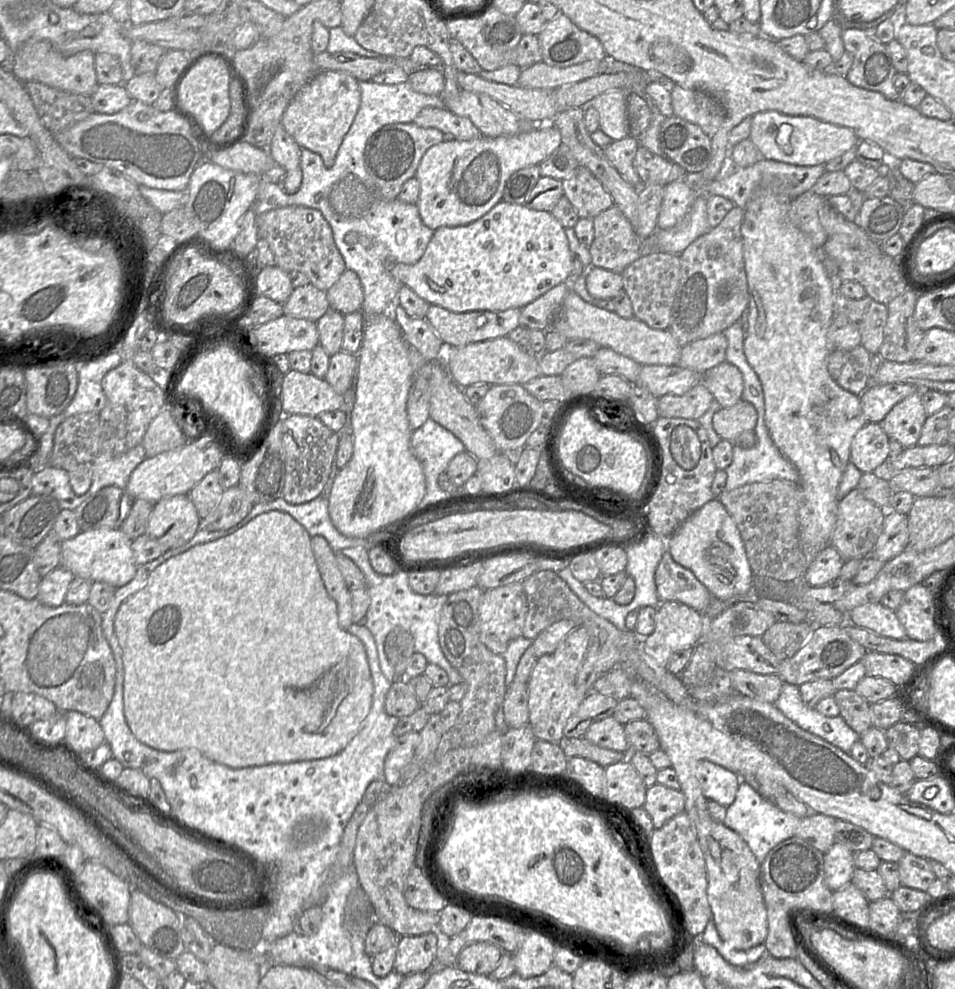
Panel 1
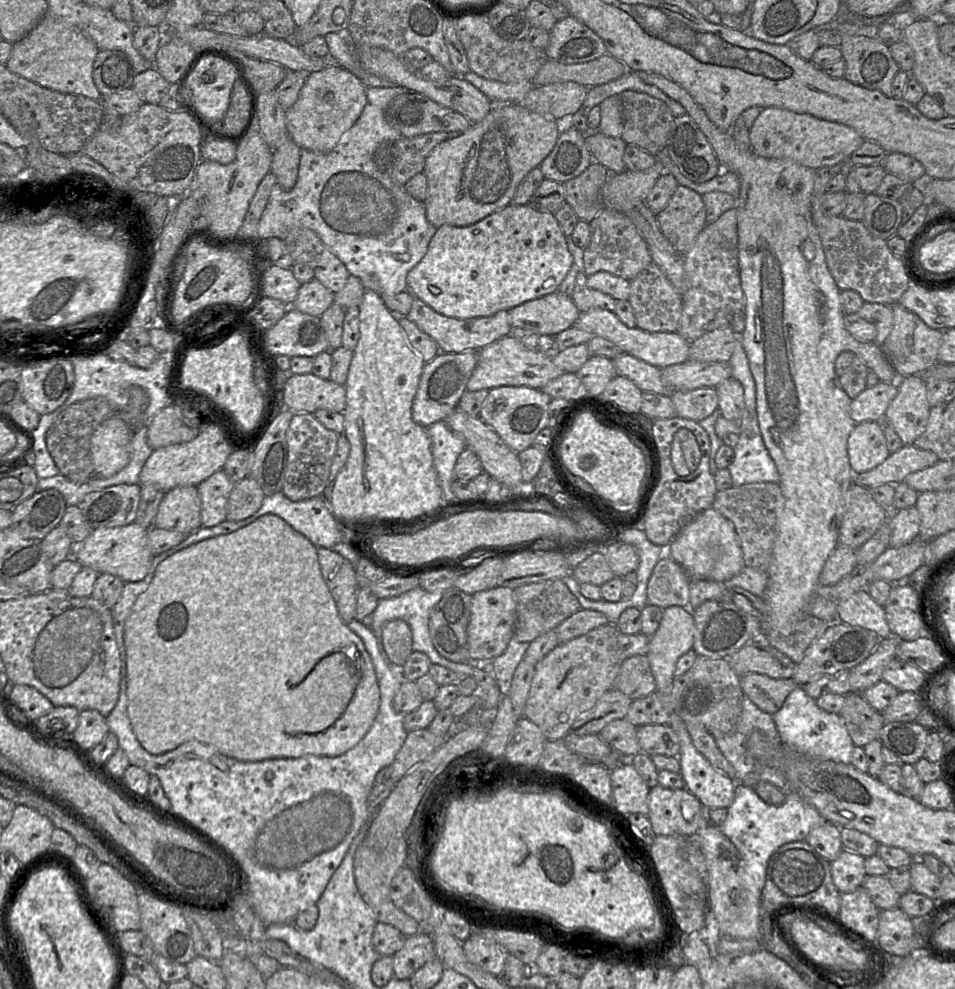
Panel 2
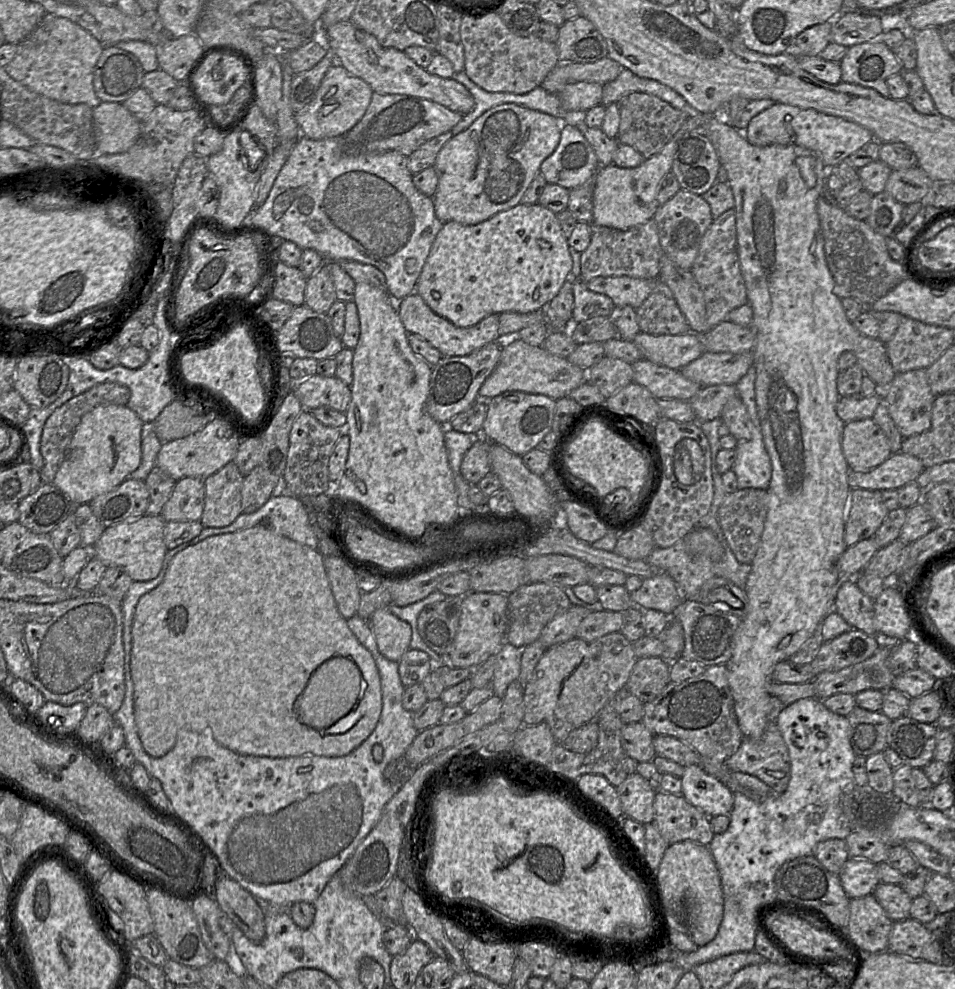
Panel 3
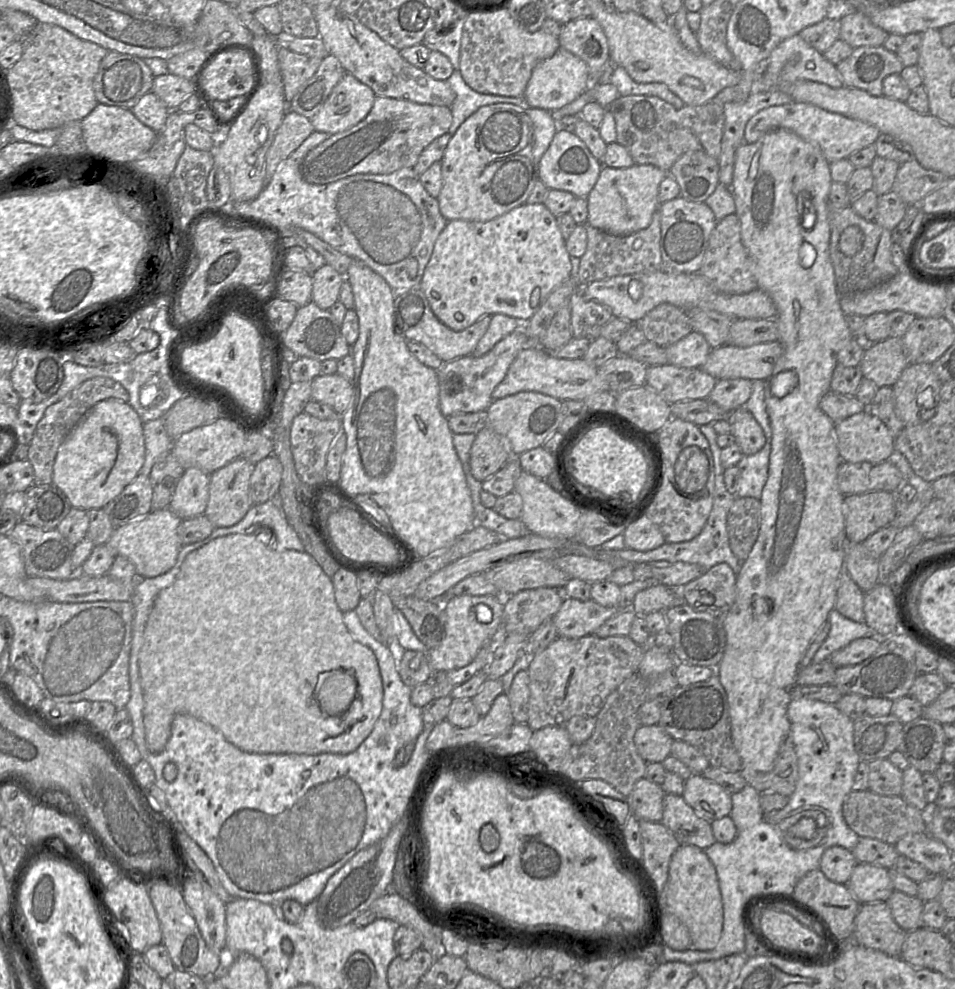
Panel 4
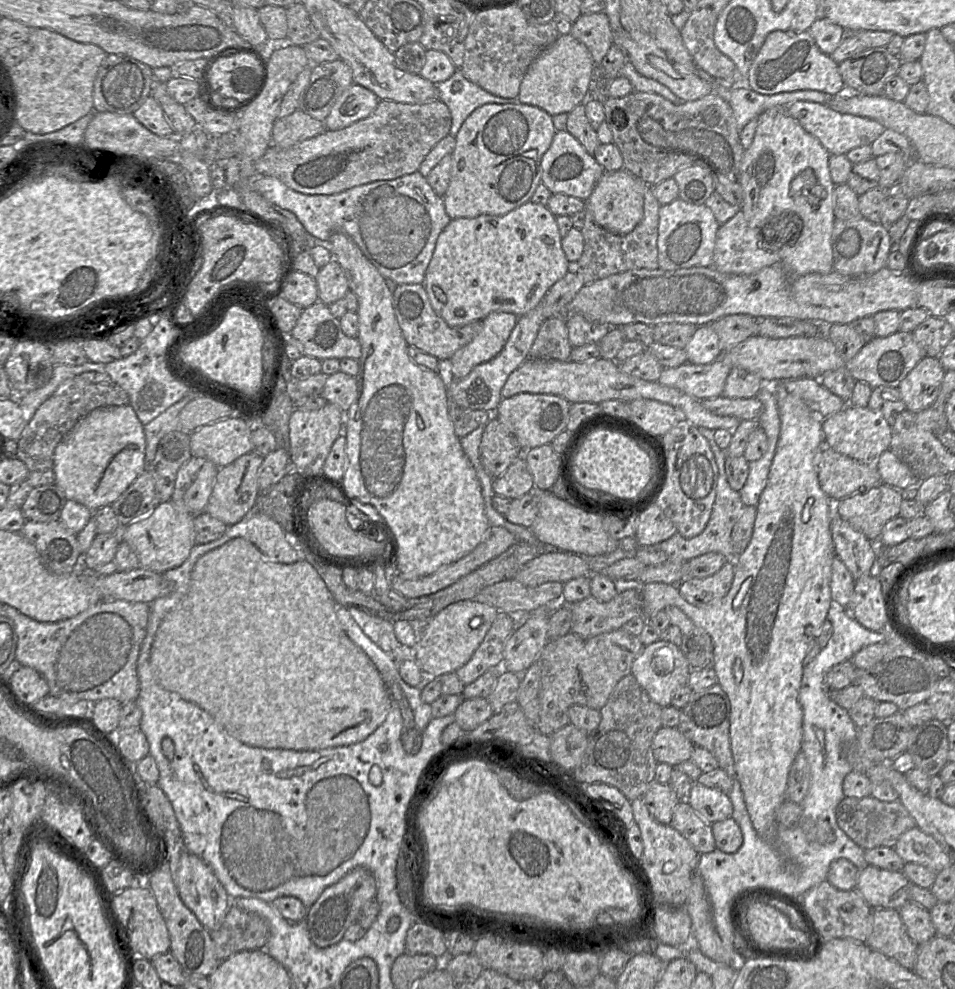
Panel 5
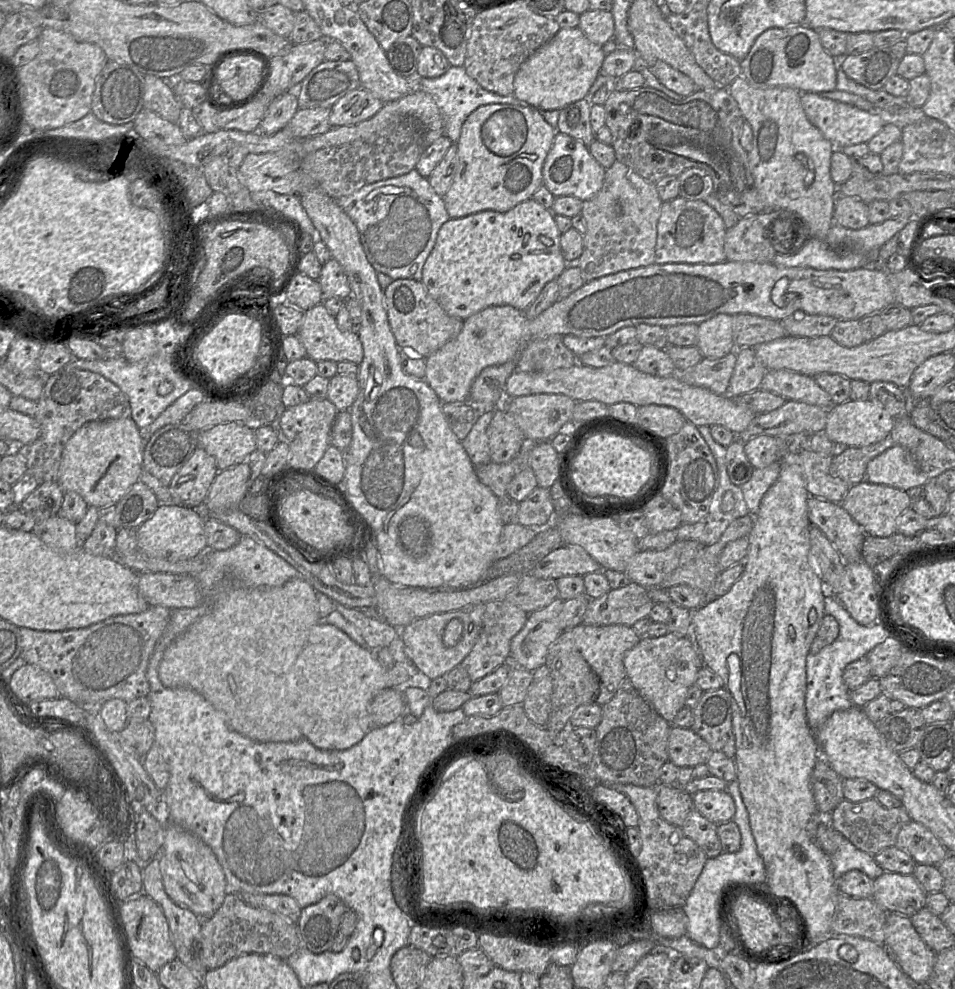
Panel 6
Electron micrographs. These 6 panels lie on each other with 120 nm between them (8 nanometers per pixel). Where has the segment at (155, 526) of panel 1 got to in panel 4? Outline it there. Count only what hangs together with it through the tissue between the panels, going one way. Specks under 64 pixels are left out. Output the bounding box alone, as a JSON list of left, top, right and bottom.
[168,467,210,520]

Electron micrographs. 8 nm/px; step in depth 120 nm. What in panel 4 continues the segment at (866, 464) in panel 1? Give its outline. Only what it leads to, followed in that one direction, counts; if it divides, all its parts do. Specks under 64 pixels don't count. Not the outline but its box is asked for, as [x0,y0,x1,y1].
[834,409,916,483]

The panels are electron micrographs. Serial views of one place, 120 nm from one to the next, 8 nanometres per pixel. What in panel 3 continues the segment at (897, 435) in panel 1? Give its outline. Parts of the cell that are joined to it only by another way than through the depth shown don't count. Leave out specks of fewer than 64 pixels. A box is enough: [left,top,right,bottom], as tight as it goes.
[881,369,936,439]

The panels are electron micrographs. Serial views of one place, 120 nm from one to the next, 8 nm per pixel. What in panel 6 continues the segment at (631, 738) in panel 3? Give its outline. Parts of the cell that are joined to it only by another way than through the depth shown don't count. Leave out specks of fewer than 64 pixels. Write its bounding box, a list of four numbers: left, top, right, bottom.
[668,726,713,768]

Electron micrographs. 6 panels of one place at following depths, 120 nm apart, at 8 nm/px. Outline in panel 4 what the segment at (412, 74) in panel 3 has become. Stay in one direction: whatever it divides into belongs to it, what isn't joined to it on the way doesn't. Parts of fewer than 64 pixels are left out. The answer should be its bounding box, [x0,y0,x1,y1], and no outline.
[313,4,455,107]

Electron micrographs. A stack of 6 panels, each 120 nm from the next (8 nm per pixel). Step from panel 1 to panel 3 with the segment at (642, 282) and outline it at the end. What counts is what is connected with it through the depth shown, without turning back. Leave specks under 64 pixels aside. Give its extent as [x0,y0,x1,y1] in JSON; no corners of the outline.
[636,278,690,335]

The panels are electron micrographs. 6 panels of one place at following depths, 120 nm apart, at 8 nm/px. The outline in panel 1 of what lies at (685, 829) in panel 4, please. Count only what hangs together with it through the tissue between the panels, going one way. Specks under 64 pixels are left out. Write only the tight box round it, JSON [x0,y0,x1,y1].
[643,783,685,829]

